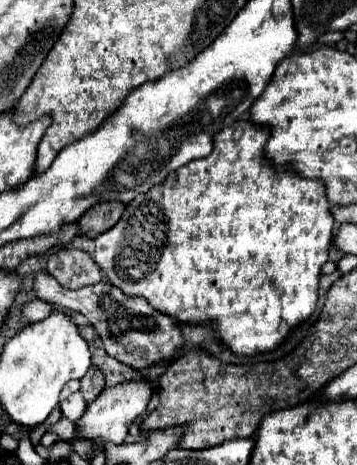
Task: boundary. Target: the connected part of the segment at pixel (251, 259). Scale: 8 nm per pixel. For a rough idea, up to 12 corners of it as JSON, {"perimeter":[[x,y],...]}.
{"perimeter":[[245,120],[95,238],[127,296],[273,352],[317,308],[321,182]]}

